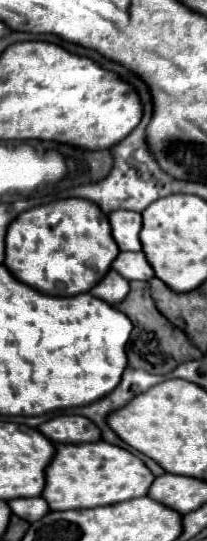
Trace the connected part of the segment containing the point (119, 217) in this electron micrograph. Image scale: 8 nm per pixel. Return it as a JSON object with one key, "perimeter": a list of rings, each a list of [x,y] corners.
{"perimeter":[[[115,210],[109,214],[109,222],[113,228],[113,238],[119,246],[119,250],[141,250],[141,214],[131,210]]]}

